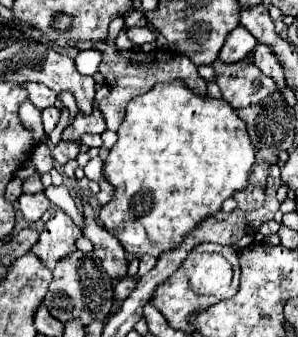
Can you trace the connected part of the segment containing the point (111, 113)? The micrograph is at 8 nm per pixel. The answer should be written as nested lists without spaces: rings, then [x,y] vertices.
[[[106,38],[104,42],[86,42],[86,48],[96,48],[102,52],[102,62],[100,62],[100,74],[104,76],[110,94],[98,102],[100,112],[106,118],[108,130],[116,130],[124,118],[126,104],[148,92],[154,84],[158,82],[172,82],[172,80],[182,80],[194,94],[206,96],[206,82],[198,76],[196,66],[186,58],[184,54],[172,52],[172,50],[152,50],[152,52],[142,52],[142,50],[120,50],[116,48],[116,38]]]

